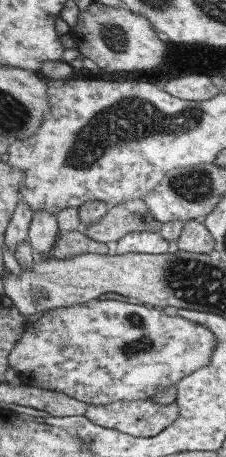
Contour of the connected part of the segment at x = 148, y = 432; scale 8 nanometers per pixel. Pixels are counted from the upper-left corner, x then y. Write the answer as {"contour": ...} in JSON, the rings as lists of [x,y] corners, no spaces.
{"contour":[[[152,398],[132,400],[132,402],[120,400],[120,402],[106,404],[106,406],[86,406],[82,416],[98,428],[118,430],[118,432],[134,436],[134,438],[152,438],[152,436],[158,436],[160,432],[164,432],[164,428],[168,428],[170,424],[176,424],[176,420],[180,416],[180,406],[176,406],[176,402],[166,404],[166,406],[158,406],[152,402]]]}

